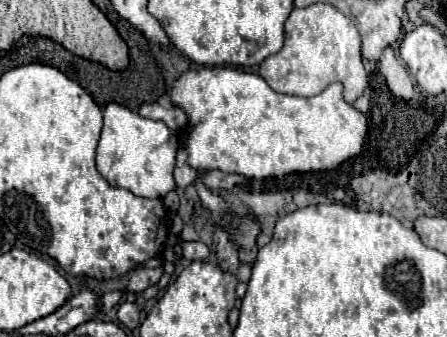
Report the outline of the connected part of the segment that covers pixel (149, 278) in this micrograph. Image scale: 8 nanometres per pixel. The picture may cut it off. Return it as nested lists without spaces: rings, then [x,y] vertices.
[[[140,266],[140,268],[136,268],[132,274],[130,274],[130,278],[128,278],[128,286],[126,286],[126,290],[128,292],[142,292],[146,286],[154,286],[158,280],[160,280],[160,276],[162,276],[162,268],[146,268],[146,266]]]

